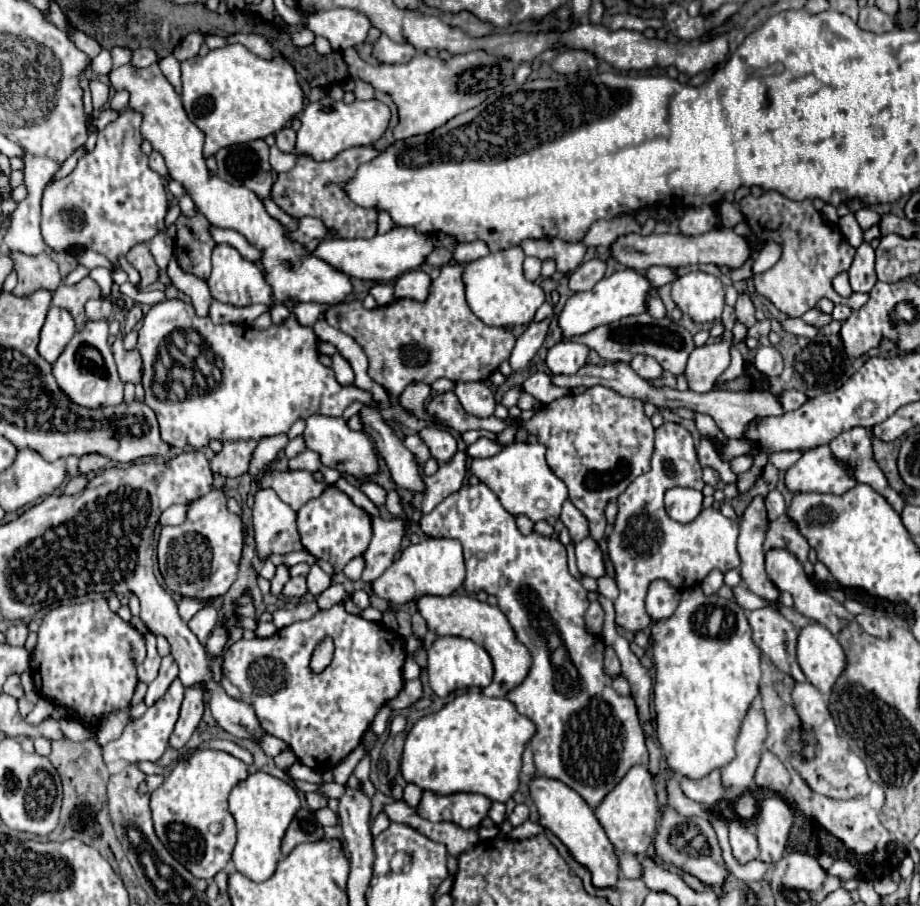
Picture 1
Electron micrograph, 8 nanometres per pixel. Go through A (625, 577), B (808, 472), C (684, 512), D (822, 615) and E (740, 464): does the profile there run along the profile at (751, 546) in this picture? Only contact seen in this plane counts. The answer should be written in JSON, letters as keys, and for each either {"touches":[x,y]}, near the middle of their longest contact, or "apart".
{"A":{"touches":[736,546]},"B":"apart","C":"apart","D":{"touches":[767,574]},"E":"apart"}

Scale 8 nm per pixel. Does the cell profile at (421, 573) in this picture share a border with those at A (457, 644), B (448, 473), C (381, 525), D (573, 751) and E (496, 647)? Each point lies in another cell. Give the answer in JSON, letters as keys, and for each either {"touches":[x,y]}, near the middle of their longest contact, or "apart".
{"A":"apart","B":"apart","C":{"touches":[388,567]},"D":{"touches":[462,551]},"E":{"touches":[433,595]}}

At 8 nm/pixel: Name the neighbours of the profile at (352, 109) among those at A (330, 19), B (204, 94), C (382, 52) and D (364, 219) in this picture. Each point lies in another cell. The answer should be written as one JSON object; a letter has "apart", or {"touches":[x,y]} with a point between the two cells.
{"A":"apart","B":{"touches":[302,109]},"C":"apart","D":{"touches":[334,157]}}

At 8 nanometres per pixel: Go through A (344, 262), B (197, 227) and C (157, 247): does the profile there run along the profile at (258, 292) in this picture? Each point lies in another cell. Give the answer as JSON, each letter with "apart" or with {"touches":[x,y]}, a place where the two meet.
{"A":"apart","B":{"touches":[210,262]},"C":"apart"}

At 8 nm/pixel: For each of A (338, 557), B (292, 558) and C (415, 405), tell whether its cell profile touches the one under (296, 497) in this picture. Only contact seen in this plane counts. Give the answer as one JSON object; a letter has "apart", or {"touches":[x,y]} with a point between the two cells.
{"A":{"touches":[312,499]},"B":"apart","C":"apart"}

